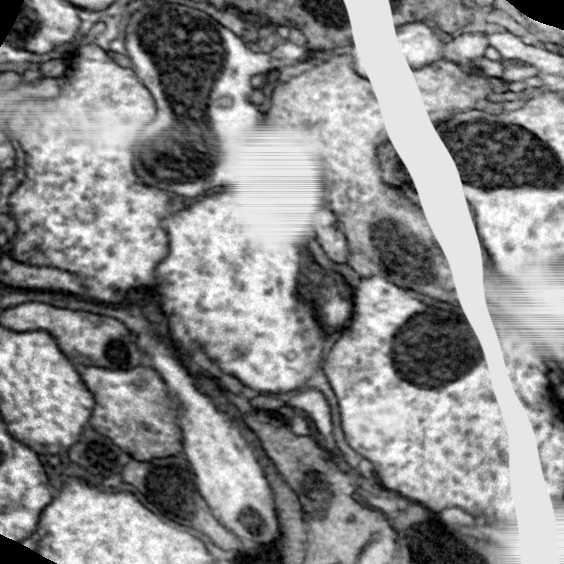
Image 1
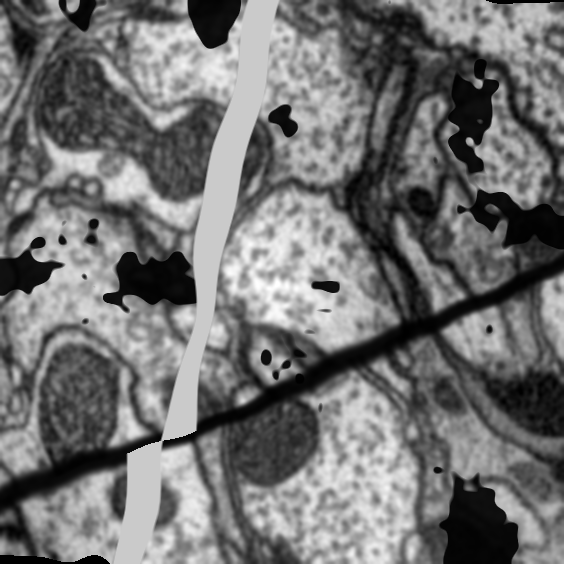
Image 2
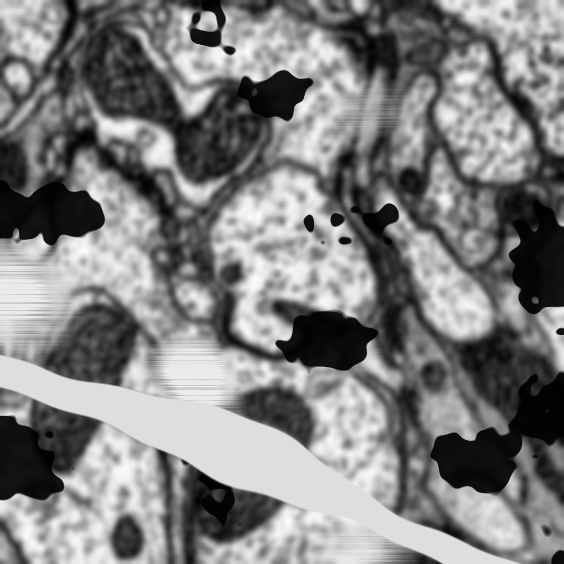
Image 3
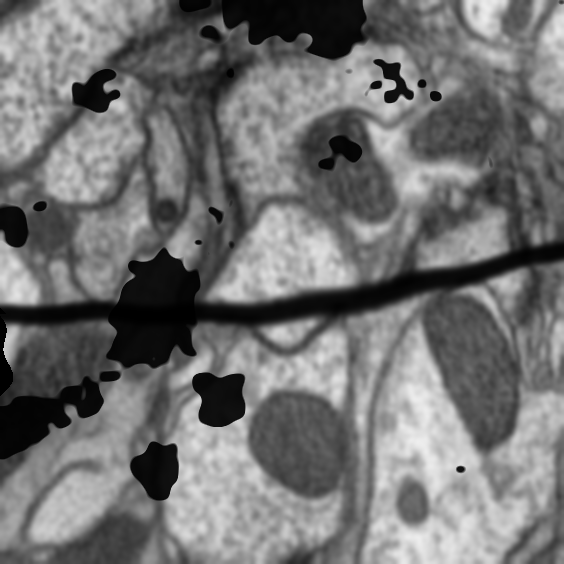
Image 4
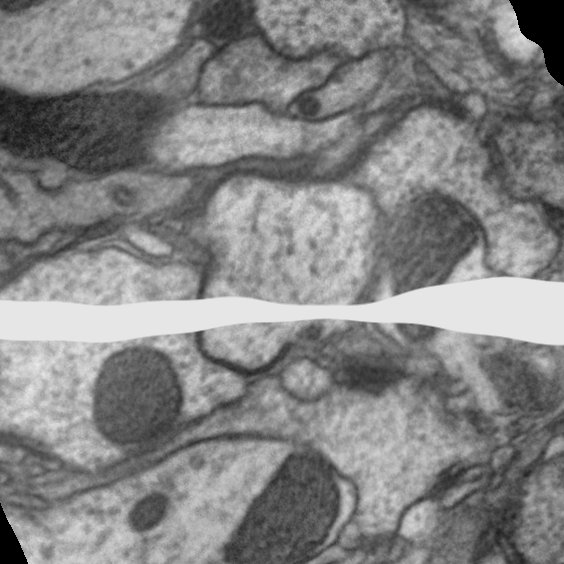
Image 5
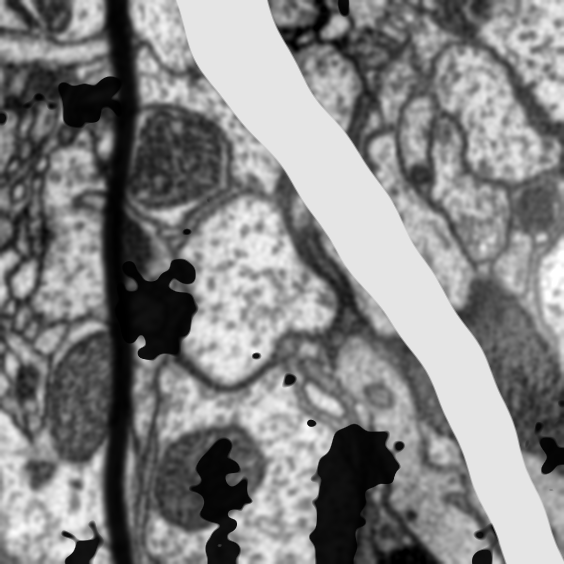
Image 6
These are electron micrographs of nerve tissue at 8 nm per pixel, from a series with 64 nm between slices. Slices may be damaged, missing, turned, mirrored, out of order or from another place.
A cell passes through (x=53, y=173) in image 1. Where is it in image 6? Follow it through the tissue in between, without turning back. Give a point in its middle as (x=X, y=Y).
(x=322, y=83)

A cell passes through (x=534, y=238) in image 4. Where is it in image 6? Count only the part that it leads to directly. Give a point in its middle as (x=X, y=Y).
(x=21, y=245)

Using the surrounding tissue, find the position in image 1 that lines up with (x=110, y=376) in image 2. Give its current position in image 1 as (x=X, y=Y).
(x=403, y=183)

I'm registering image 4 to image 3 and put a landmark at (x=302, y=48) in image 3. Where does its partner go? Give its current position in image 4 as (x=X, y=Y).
(x=278, y=76)

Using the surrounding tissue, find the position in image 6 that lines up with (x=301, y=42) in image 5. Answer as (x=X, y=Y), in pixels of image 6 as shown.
(x=475, y=150)

